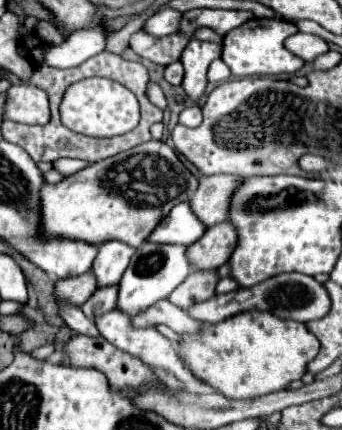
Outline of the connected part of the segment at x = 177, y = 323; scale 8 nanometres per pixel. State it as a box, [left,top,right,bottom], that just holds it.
[132,299,204,333]

